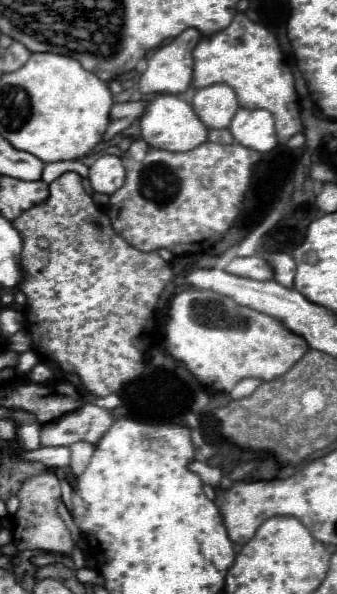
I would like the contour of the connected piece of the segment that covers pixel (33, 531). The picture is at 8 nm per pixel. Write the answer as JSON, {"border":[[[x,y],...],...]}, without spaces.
{"border":[[[45,472],[29,478],[17,492],[19,510],[17,510],[17,548],[19,550],[47,550],[47,552],[65,552],[71,554],[73,540],[65,522],[57,514],[59,504],[59,480],[55,474]]]}

